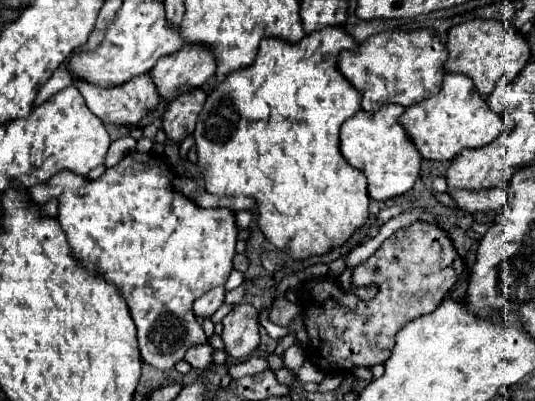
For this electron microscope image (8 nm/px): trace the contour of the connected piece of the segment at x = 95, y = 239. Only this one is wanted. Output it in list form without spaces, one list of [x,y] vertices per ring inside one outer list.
[[[134,150],[78,192],[66,192],[58,198],[58,222],[68,236],[72,256],[122,292],[138,328],[142,360],[160,370],[168,370],[180,362],[190,346],[208,342],[202,326],[194,318],[192,302],[204,292],[226,284],[234,268],[232,258],[236,256],[238,240],[236,218],[230,210],[204,210],[196,206],[172,186],[172,178],[172,166],[162,160],[150,160],[150,154]]]

